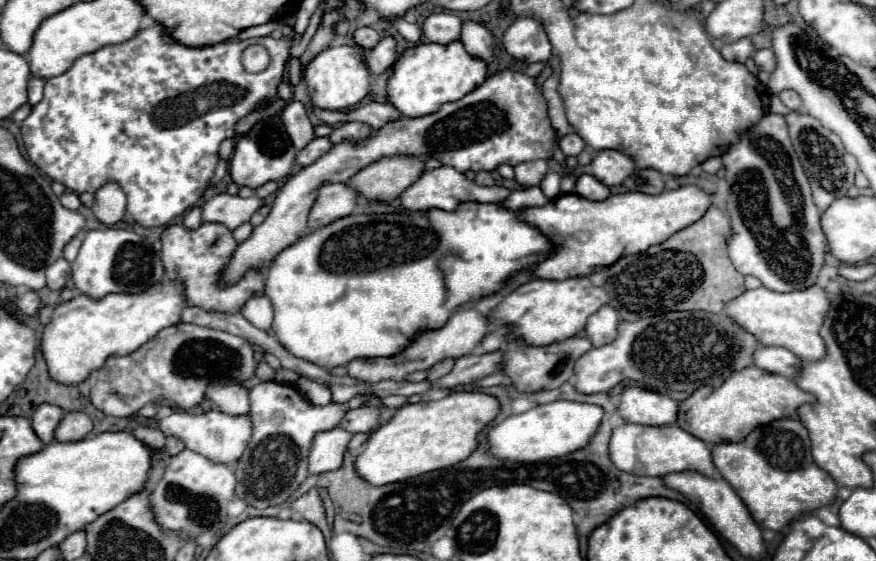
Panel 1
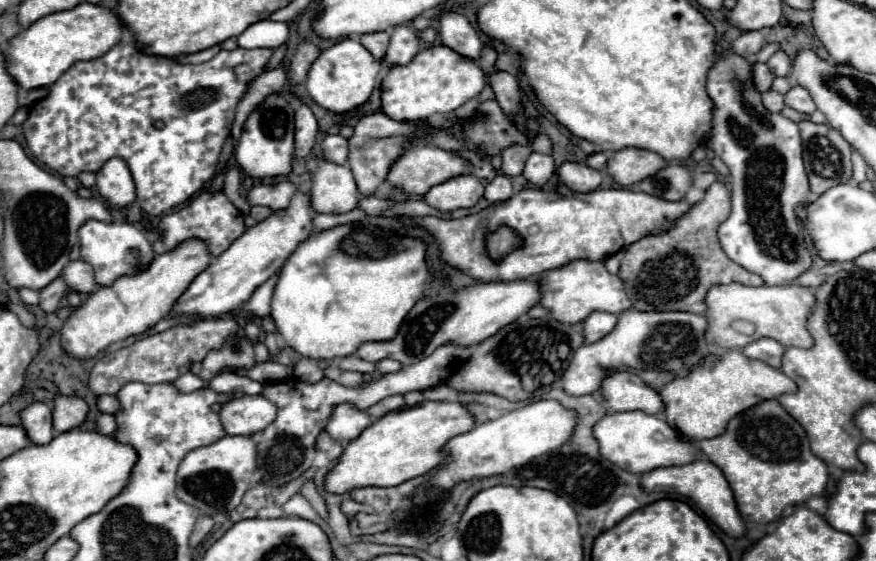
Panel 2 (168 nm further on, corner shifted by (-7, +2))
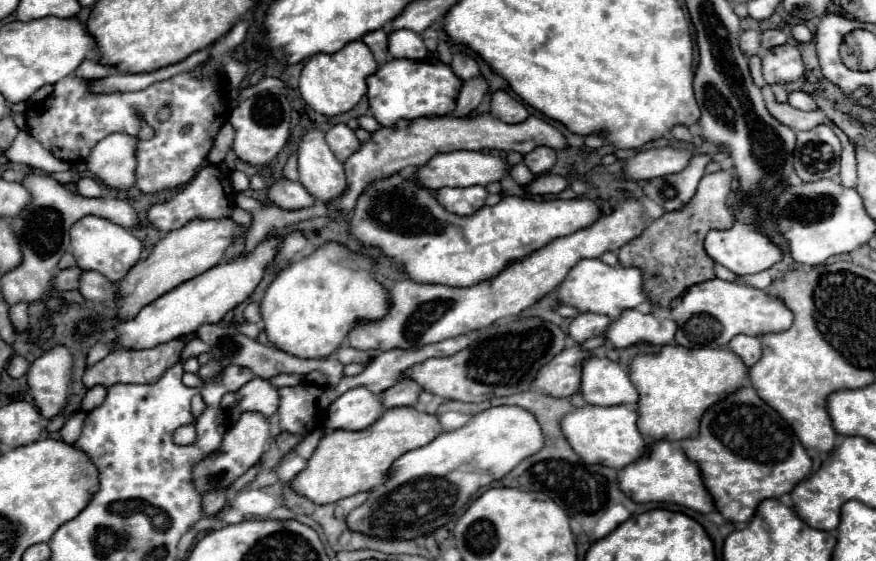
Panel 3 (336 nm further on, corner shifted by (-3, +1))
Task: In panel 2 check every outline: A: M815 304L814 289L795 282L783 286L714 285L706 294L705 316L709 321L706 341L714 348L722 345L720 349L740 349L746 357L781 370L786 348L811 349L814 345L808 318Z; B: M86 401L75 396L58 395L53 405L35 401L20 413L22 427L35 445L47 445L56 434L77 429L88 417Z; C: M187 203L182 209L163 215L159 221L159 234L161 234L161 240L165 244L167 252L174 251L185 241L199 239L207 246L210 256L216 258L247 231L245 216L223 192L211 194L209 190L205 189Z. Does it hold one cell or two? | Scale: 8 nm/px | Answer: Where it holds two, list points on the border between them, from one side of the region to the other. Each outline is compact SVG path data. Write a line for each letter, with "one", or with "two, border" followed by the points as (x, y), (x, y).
A: two, border (786, 347), (773, 338), (764, 337), (753, 340), (740, 349)
B: two, border (52, 405), (52, 429), (56, 433)
C: one

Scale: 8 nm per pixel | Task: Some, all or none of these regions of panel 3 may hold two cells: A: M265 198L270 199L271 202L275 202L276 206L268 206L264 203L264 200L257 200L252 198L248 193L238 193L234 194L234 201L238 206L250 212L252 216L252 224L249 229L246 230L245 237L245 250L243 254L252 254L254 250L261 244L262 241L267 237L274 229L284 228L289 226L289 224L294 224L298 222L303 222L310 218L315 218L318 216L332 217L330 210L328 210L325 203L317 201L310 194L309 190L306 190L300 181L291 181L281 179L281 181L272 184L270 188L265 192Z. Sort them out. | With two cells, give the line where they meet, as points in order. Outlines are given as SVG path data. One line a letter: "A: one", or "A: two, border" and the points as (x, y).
A: two, border (318, 203), (300, 209), (284, 209), (276, 206)

